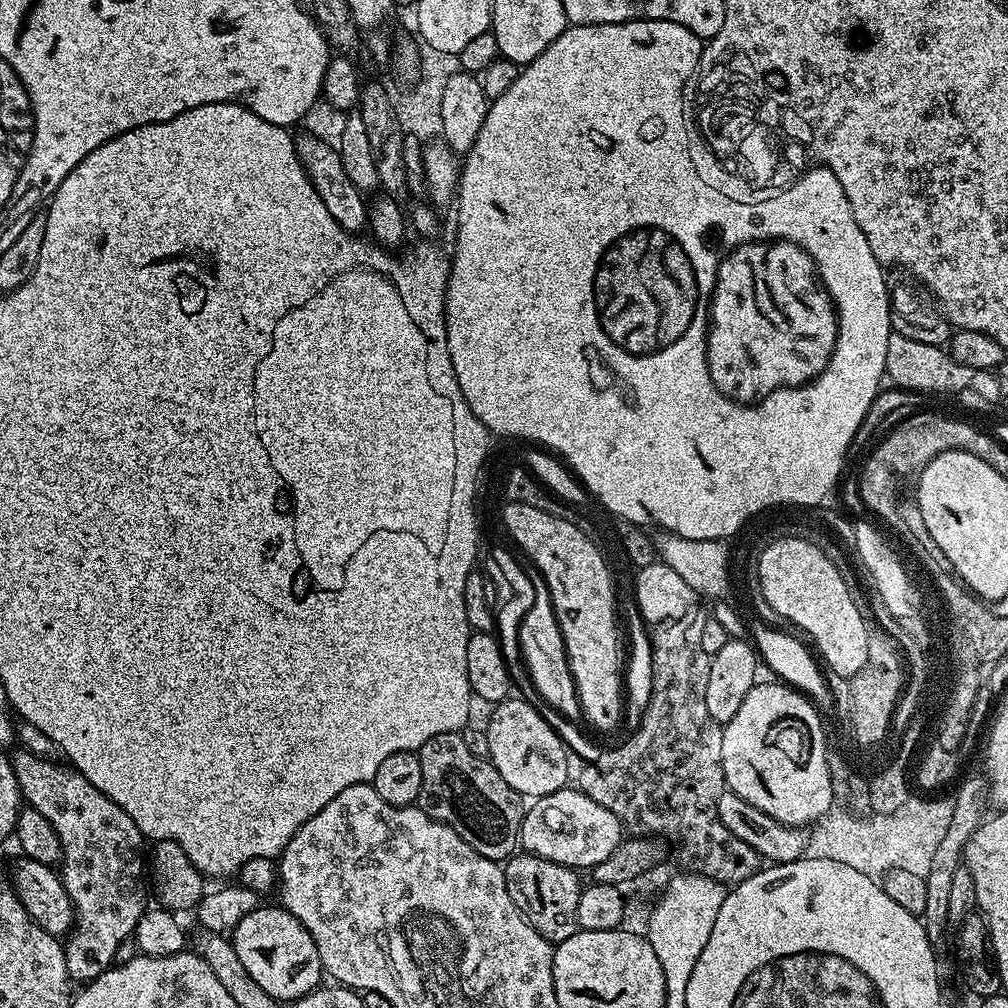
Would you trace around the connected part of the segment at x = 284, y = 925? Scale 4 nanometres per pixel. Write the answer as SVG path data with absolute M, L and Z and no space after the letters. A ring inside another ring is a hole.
M257 906L232 929L230 939L238 954L238 962L246 966L246 974L266 990L277 1002L300 1000L306 993L316 991L321 983L322 969L318 958L318 946L314 938L282 906L264 908Z

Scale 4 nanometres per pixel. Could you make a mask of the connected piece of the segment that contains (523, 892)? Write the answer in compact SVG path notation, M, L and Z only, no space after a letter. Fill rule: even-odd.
M513 854L503 865L506 890L514 898L514 906L542 934L542 938L553 945L570 938L578 930L578 898L582 881L573 869L531 854Z

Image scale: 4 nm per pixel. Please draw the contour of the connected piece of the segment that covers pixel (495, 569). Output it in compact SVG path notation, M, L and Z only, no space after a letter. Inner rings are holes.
M496 548L492 552L492 576L490 572L490 584L494 589L494 611L496 614L496 626L494 635L500 642L502 658L506 662L506 670L512 679L513 689L518 693L519 699L525 700L530 706L540 710L542 718L552 727L554 734L564 743L564 747L574 754L581 755L588 763L596 764L602 758L605 749L595 744L579 727L579 723L568 720L558 710L554 710L544 703L542 694L534 686L534 682L528 673L528 667L524 661L524 655L520 652L520 627L527 612L531 610L536 597L535 583L528 574L524 564L520 565L504 548Z

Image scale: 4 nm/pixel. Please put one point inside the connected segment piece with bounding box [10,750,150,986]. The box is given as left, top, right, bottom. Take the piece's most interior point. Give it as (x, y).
(103, 857)

